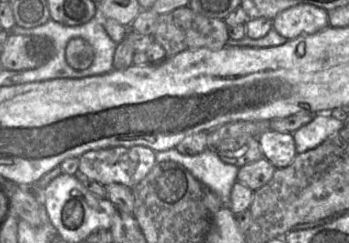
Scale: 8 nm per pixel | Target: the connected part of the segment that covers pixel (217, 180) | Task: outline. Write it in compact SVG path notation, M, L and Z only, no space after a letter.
M176 148L156 152L156 162L163 161L182 164L197 180L215 192L225 206L229 206L239 167L223 162L215 149L207 148L197 155L183 155Z

